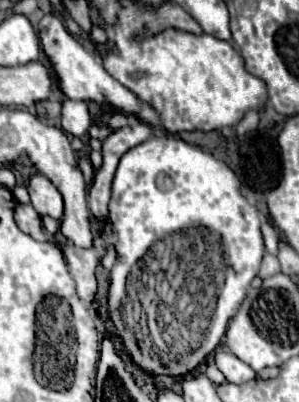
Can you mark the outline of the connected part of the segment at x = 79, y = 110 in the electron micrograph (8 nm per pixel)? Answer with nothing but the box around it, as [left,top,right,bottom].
[59,99,91,137]

